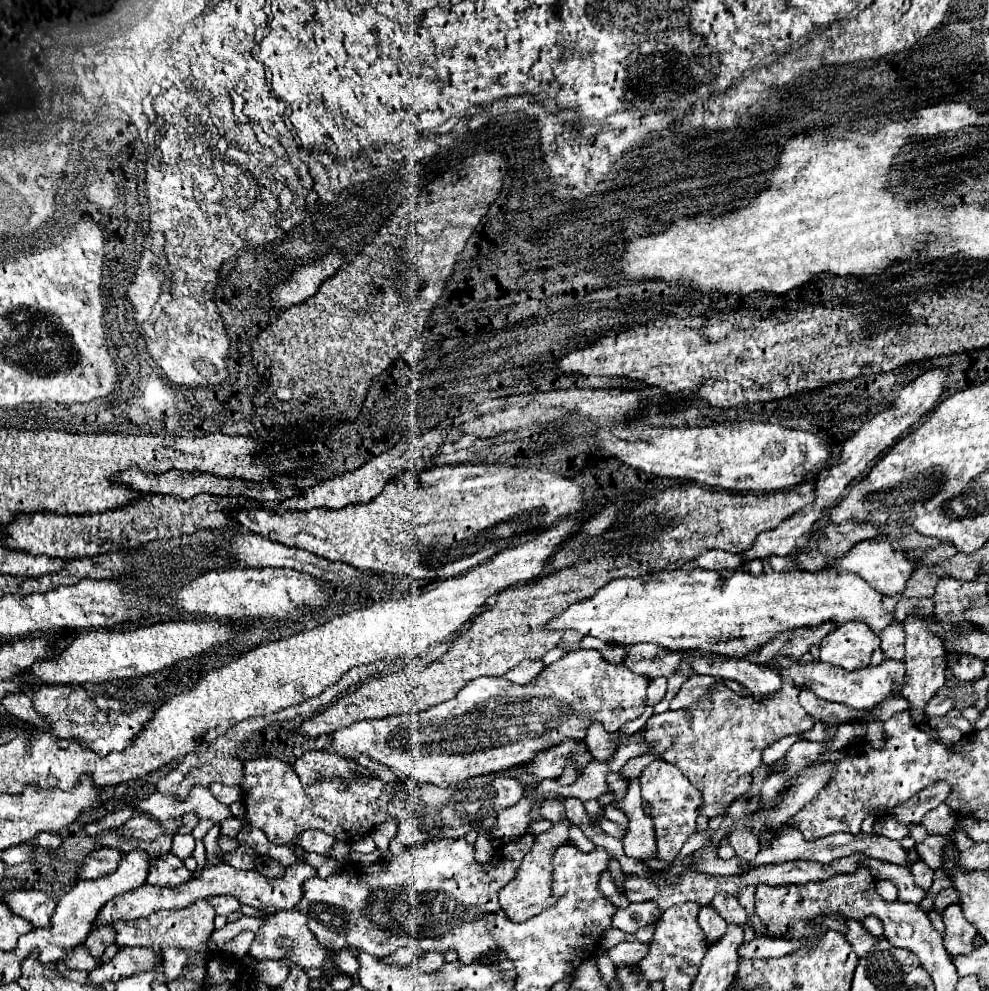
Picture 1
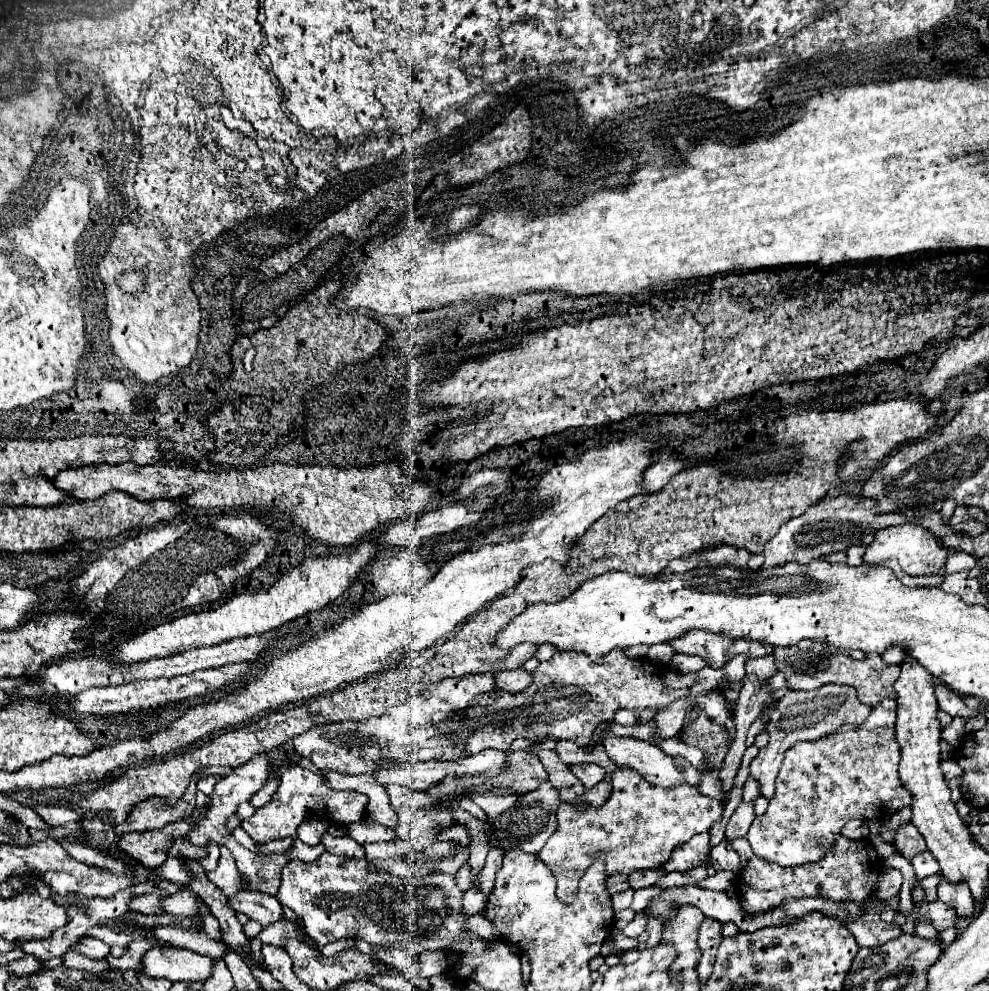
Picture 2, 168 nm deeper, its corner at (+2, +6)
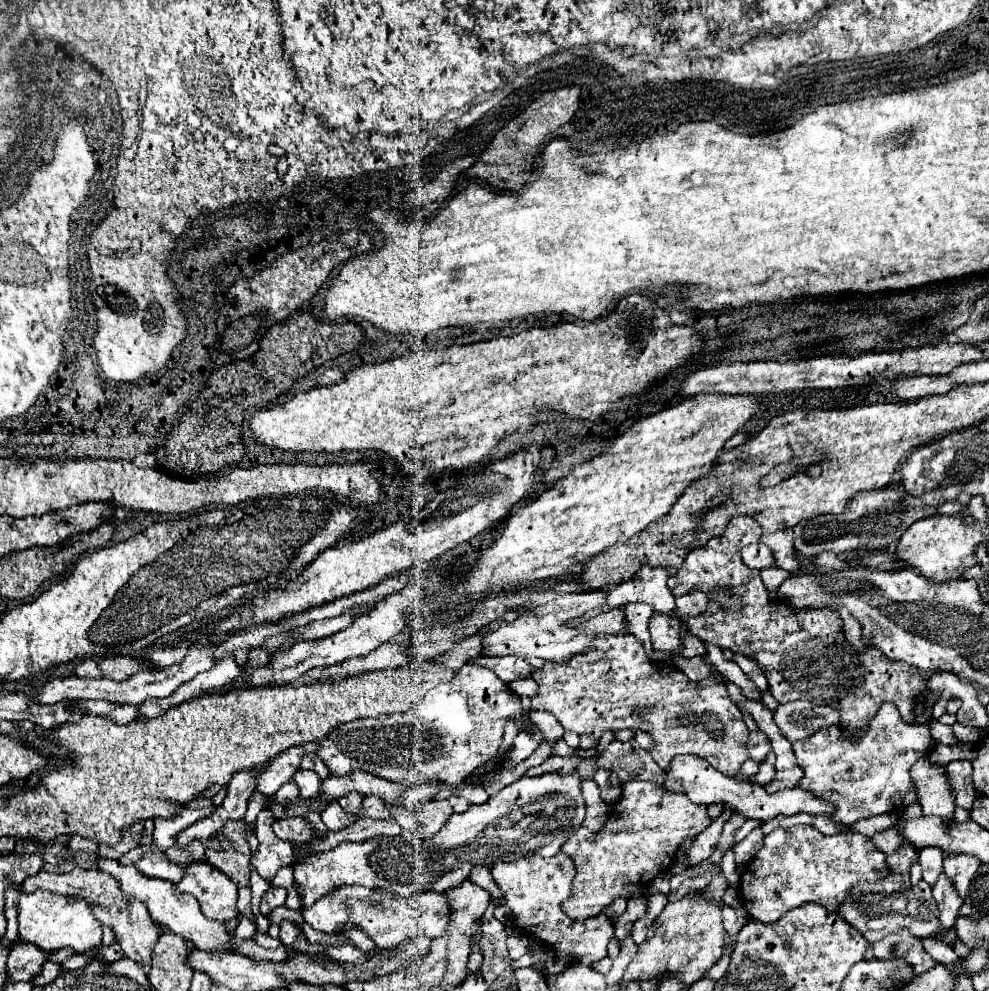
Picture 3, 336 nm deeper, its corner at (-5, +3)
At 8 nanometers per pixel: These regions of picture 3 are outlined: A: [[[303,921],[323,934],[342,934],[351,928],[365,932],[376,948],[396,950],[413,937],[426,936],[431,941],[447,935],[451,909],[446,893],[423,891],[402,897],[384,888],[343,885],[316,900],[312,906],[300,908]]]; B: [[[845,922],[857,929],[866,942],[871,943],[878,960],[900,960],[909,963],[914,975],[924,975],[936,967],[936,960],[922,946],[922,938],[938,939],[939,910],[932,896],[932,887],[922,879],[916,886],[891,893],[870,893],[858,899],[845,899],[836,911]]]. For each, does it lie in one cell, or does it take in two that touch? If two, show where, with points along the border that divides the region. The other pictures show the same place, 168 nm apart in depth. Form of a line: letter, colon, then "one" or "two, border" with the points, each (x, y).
A: one
B: two, border (921, 938), (913, 935), (907, 928), (904, 928), (889, 932), (871, 943)

